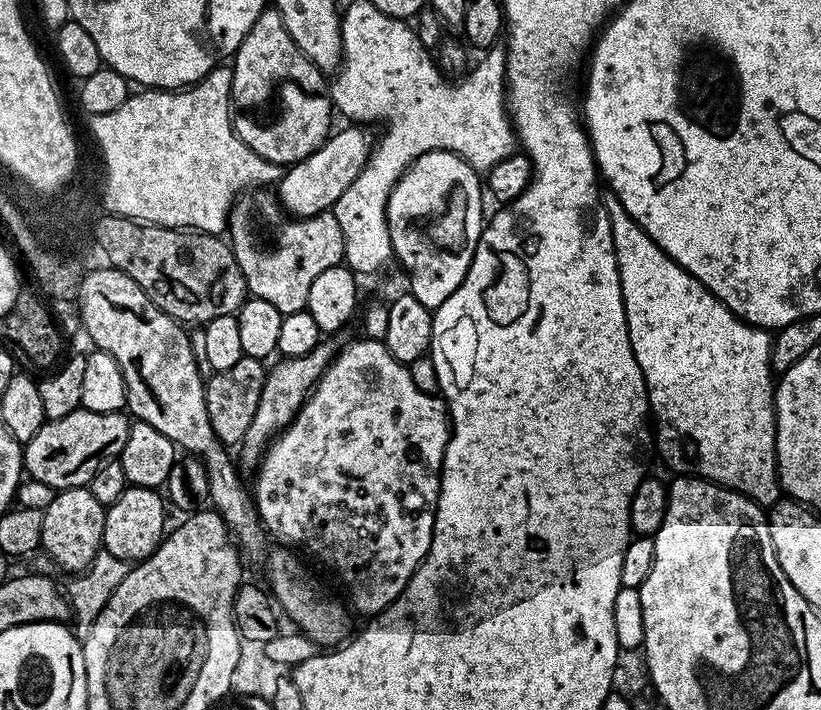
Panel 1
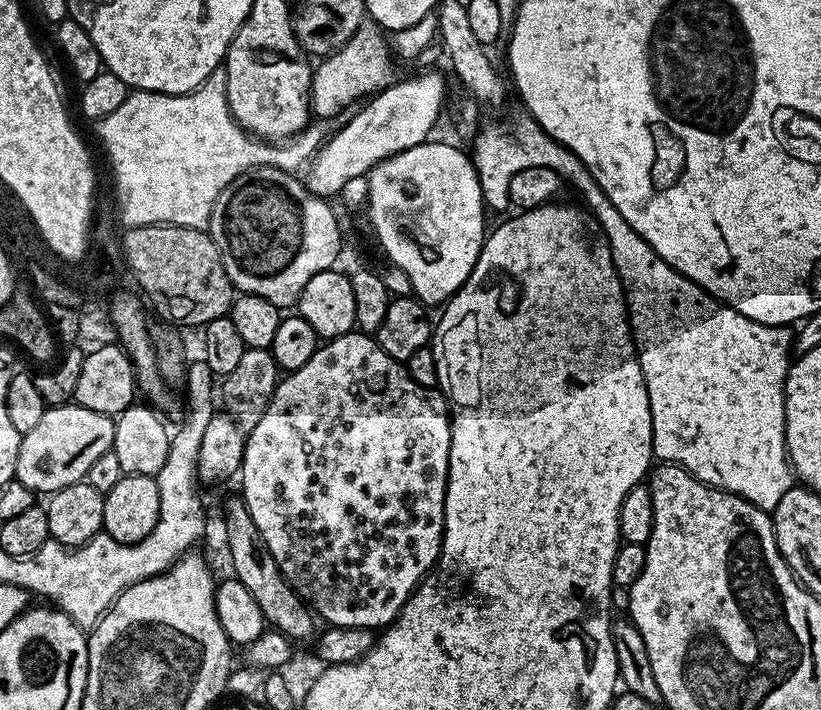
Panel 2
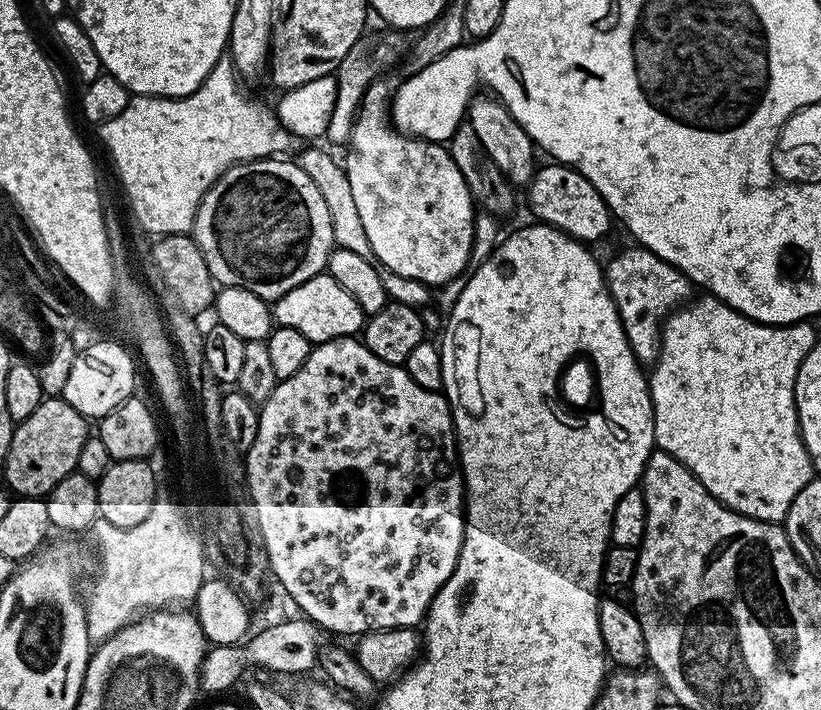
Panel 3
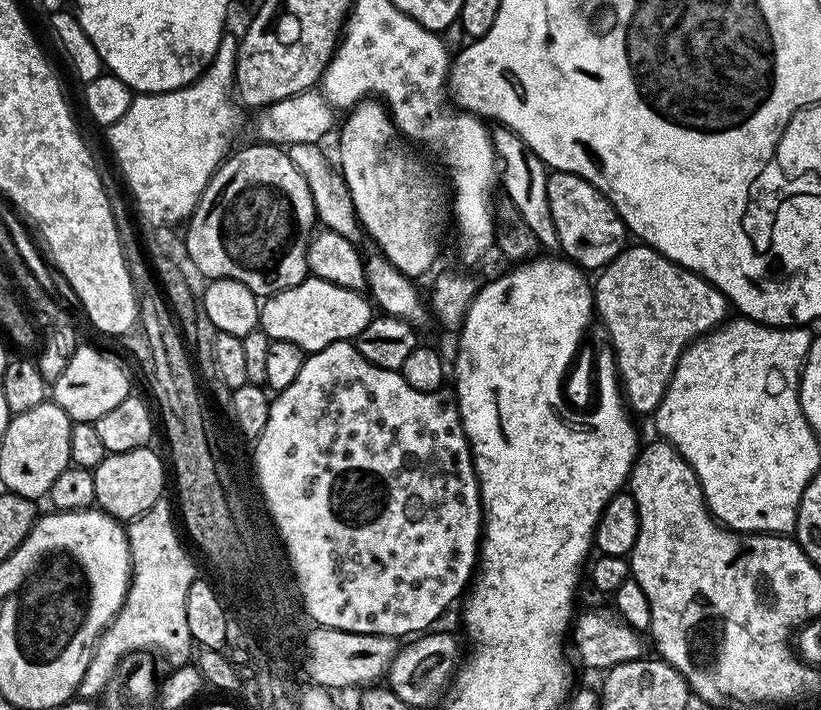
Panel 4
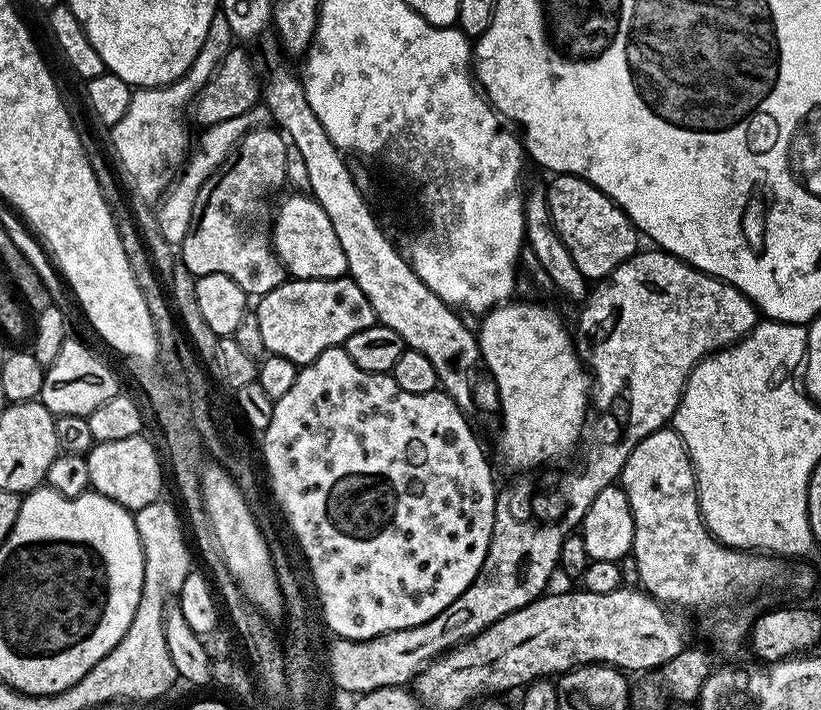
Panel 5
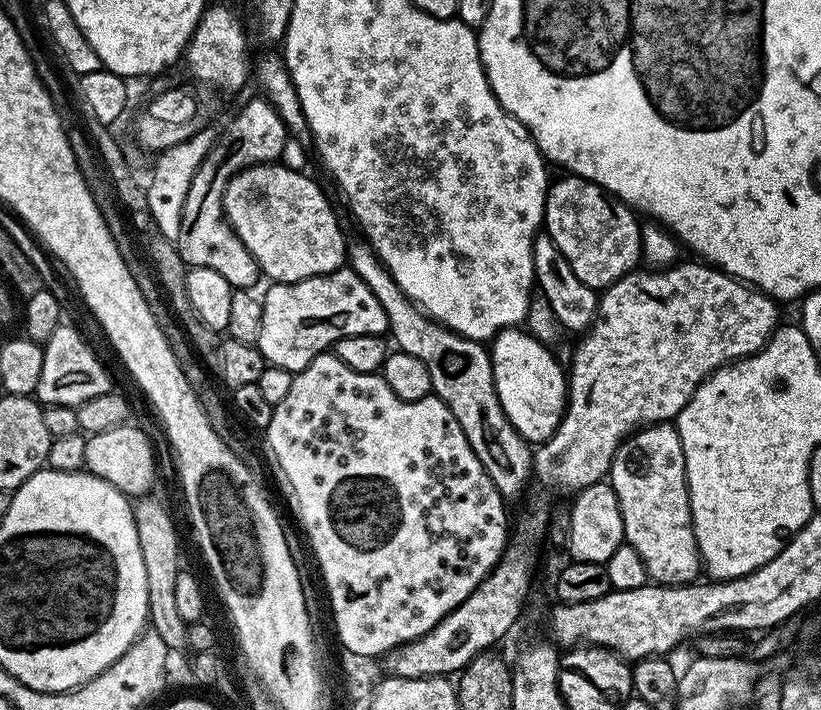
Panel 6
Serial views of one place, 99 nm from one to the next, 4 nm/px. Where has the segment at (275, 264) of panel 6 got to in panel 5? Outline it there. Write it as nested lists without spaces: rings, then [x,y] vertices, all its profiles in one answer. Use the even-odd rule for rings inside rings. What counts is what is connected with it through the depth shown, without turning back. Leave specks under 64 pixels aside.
[[[292,194],[280,204],[280,213],[274,216],[274,247],[280,261],[284,263],[285,273],[297,280],[339,280],[348,271],[346,254],[342,254],[342,245],[334,235],[334,226],[330,226],[330,218],[326,218],[326,210],[318,206],[308,194]]]

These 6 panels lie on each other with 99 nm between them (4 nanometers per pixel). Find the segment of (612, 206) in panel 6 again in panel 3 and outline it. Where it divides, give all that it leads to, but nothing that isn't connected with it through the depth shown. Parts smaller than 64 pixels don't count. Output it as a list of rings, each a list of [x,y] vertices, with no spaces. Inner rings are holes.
[[[559,162],[547,163],[541,163],[537,167],[532,181],[526,185],[528,208],[536,215],[533,217],[581,242],[602,239],[608,232],[608,220],[610,221],[608,203],[600,197],[595,186],[576,169]]]

